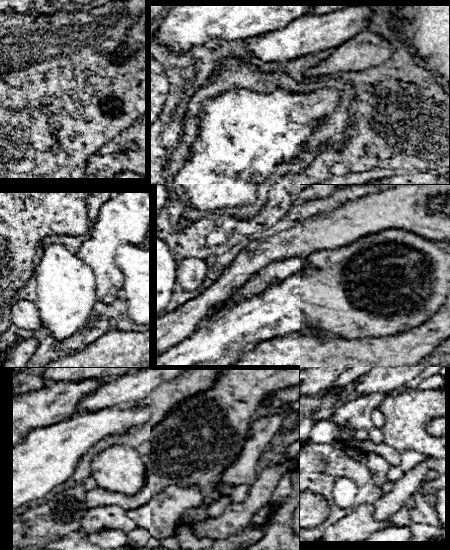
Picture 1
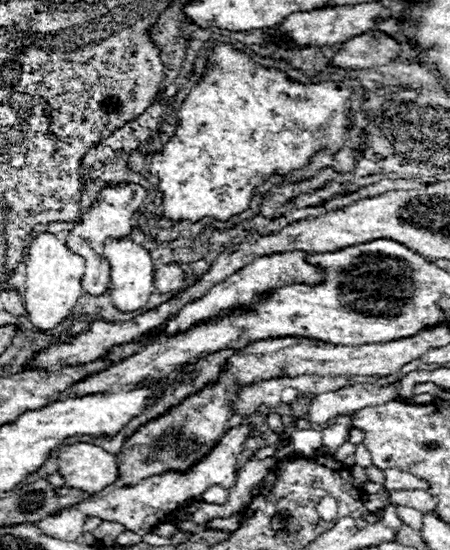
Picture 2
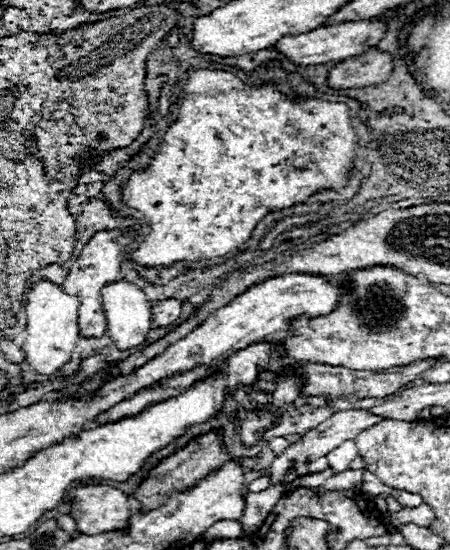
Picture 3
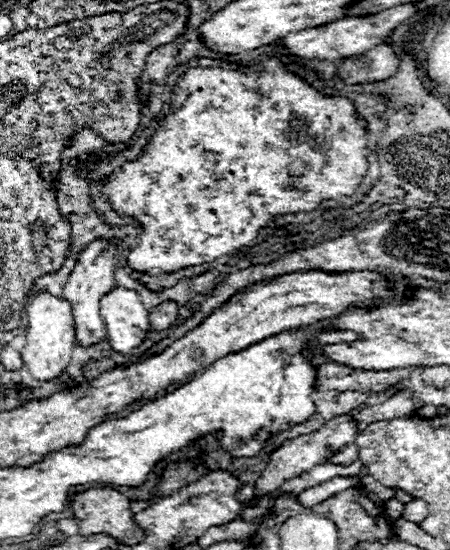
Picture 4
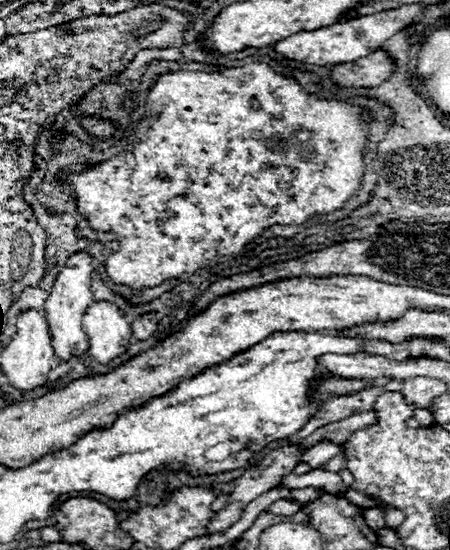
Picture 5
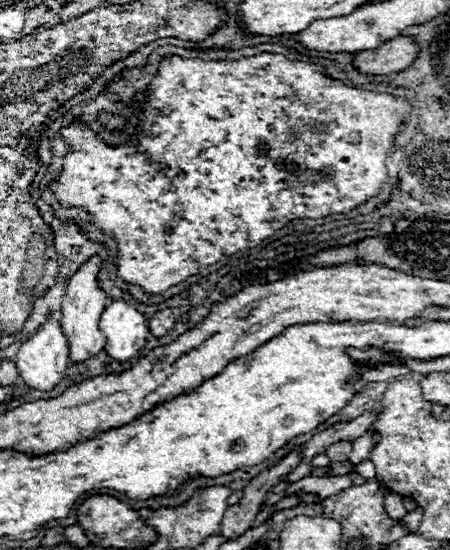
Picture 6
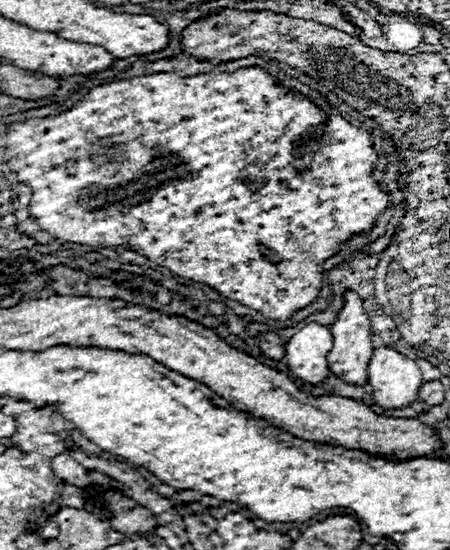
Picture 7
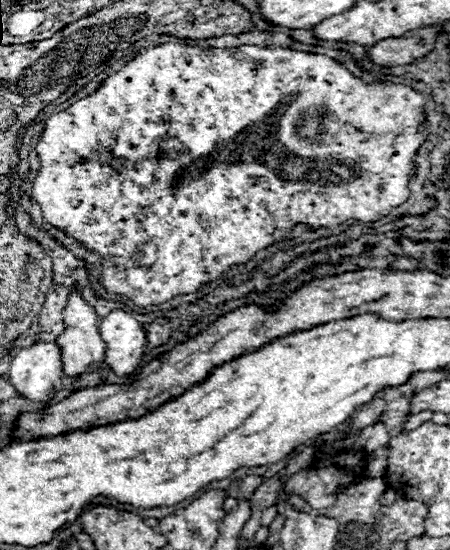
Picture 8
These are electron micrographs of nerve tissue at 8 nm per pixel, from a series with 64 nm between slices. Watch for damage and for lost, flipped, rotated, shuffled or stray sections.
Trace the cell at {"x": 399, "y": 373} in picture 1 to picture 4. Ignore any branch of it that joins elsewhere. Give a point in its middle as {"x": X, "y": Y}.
{"x": 292, "y": 459}

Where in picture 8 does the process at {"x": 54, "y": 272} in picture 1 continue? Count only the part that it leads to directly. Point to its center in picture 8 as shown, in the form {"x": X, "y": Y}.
{"x": 37, "y": 372}

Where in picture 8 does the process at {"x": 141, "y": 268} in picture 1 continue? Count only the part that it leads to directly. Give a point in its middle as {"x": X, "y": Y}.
{"x": 125, "y": 339}

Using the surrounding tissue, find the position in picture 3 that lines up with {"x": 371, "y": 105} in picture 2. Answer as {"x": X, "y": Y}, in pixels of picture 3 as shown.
{"x": 362, "y": 127}

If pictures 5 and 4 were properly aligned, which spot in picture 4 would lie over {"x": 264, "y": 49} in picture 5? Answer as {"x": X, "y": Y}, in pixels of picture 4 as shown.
{"x": 278, "y": 41}

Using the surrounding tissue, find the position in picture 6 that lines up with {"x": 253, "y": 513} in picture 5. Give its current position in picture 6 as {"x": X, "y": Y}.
{"x": 272, "y": 505}

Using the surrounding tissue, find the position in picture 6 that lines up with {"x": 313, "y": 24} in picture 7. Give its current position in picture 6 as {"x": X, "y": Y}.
{"x": 104, "y": 8}

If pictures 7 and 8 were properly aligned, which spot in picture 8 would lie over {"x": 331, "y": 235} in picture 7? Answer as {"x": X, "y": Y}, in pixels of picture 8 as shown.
{"x": 96, "y": 219}

